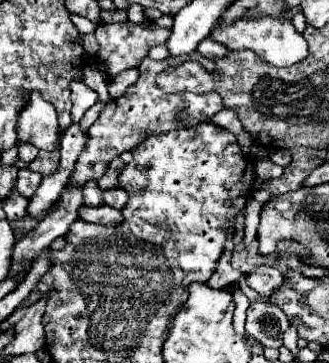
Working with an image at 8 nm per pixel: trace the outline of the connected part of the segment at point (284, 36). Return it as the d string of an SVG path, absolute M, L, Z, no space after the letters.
M262 16L258 20L238 20L232 26L216 24L216 28L212 30L212 38L230 50L252 50L272 66L292 66L308 56L308 44L304 36L294 30L290 20L280 20L272 16Z

